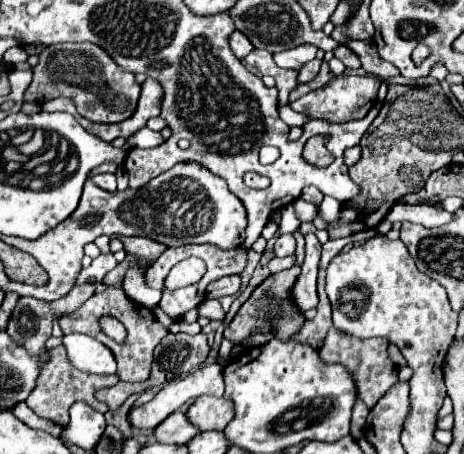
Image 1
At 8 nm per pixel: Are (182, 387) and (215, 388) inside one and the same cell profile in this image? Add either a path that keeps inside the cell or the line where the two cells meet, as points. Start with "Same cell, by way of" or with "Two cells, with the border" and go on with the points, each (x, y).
Same cell, by way of (199, 388)

